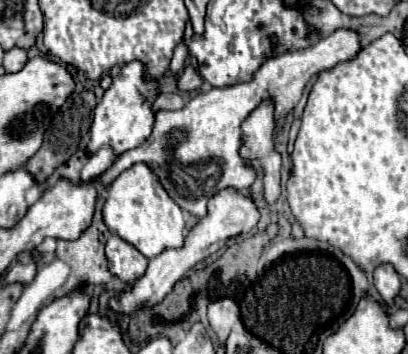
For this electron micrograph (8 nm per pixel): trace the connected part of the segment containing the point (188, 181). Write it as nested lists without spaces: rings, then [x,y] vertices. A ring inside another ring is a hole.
[[[337,29],[337,33],[331,33],[329,37],[319,39],[317,43],[313,43],[307,49],[297,49],[297,51],[285,51],[277,57],[267,59],[261,69],[253,75],[253,79],[249,83],[239,83],[233,87],[213,87],[205,93],[199,93],[197,97],[189,99],[189,103],[179,109],[179,111],[157,111],[155,115],[155,125],[153,125],[153,133],[149,137],[149,141],[141,143],[137,149],[131,149],[129,153],[123,153],[117,163],[105,173],[103,181],[109,185],[121,171],[129,169],[133,163],[147,163],[161,179],[165,191],[169,193],[169,197],[181,207],[191,211],[195,217],[203,217],[207,213],[207,201],[221,189],[225,187],[235,187],[235,189],[247,189],[253,185],[257,171],[241,157],[241,125],[245,121],[245,117],[249,117],[249,113],[253,113],[253,109],[257,109],[257,105],[261,105],[263,101],[271,101],[273,105],[273,113],[275,113],[275,127],[277,131],[281,131],[285,117],[293,111],[293,107],[299,103],[303,89],[307,85],[307,81],[311,79],[311,75],[317,75],[319,71],[337,65],[339,61],[347,61],[351,57],[357,55],[357,51],[361,49],[359,45],[357,33],[353,33],[353,29]]]

